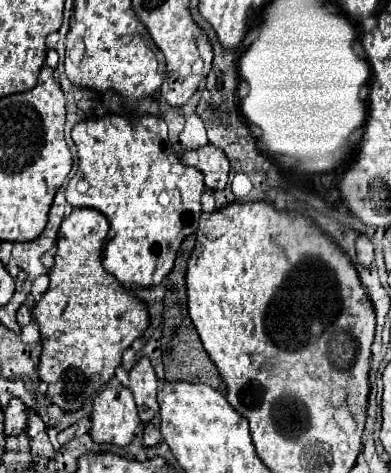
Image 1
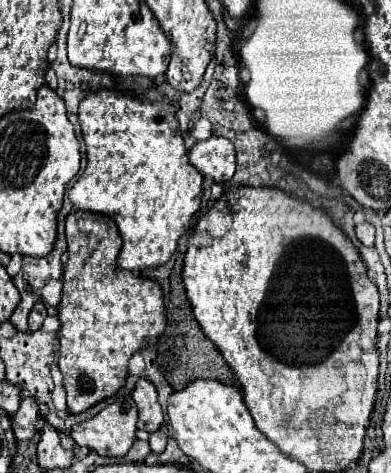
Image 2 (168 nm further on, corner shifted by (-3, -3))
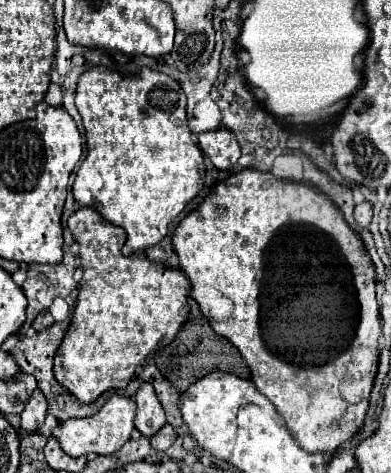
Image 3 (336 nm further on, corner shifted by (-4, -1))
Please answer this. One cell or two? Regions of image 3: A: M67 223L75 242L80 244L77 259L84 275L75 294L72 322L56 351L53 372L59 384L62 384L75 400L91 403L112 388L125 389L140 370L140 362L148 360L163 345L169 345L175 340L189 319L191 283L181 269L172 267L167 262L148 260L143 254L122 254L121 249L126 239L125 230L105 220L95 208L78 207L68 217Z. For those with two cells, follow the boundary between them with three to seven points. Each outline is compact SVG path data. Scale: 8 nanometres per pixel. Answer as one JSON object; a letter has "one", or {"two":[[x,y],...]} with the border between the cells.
{"A":"one"}

